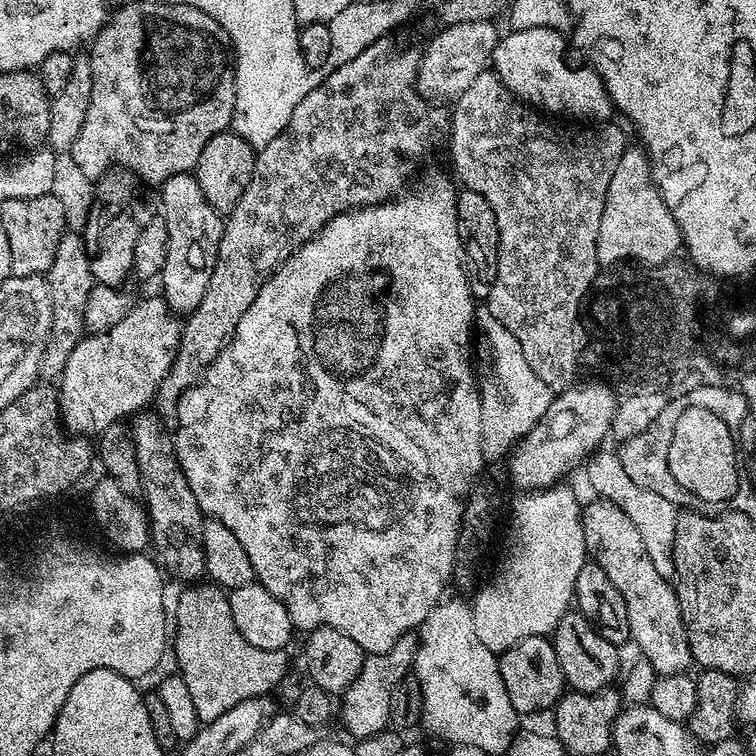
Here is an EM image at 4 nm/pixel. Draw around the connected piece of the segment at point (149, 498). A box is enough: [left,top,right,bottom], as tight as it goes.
[130,410,206,582]

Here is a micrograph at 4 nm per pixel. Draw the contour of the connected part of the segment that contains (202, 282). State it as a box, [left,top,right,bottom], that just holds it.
[158,172,224,314]

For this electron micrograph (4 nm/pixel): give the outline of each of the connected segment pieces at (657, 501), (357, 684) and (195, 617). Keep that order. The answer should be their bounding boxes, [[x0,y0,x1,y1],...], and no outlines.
[[587,451,678,581],[338,632,418,738],[176,582,288,724]]

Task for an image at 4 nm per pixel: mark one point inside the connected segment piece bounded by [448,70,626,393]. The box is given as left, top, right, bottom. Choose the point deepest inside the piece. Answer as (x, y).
(547, 187)

